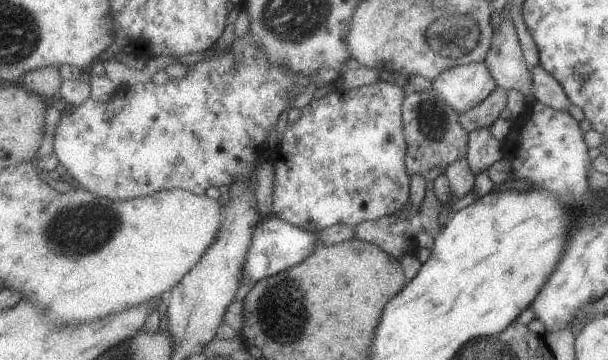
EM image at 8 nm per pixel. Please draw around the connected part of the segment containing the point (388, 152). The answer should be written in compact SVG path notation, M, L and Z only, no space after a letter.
M388 81L378 82L363 86L362 88L345 88L338 86L335 92L326 96L314 98L311 103L303 108L303 115L295 124L289 124L282 140L278 144L277 152L280 155L276 164L276 192L274 192L274 216L294 223L296 226L312 232L322 232L337 224L358 226L363 222L377 221L379 218L396 215L406 209L412 200L412 174L407 164L409 156L409 140L406 136L405 102L409 95L407 88Z

